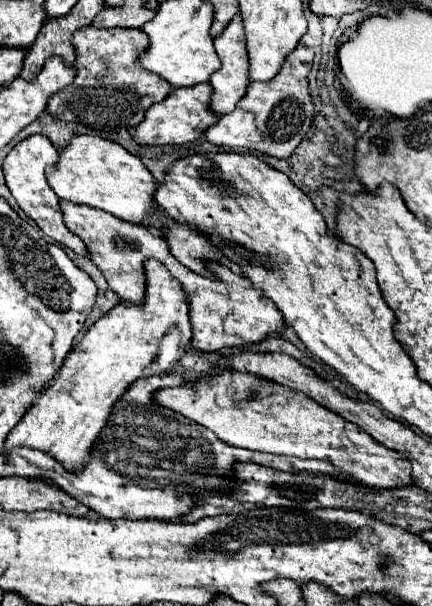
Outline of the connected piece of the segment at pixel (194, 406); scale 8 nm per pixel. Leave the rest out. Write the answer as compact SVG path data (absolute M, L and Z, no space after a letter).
M225 370L217 376L205 376L203 380L189 382L187 386L163 388L155 396L157 404L209 428L229 446L281 456L327 460L359 482L383 490L415 484L409 460L403 454L373 442L373 438L353 422L337 418L337 414L313 402L305 394L293 392L275 382Z

